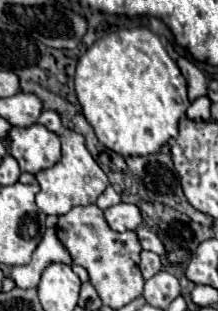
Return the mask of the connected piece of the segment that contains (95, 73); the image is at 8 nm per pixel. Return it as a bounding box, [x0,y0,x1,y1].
[75,28,189,156]

